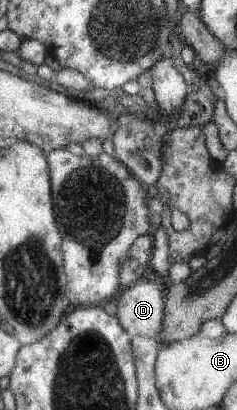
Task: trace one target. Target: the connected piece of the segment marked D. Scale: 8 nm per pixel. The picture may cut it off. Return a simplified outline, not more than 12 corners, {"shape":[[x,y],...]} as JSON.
{"shape":[[148,277],[124,288],[117,317],[131,336],[156,338],[167,296]]}

